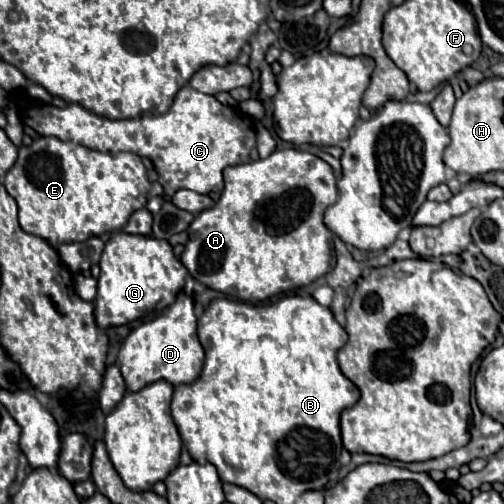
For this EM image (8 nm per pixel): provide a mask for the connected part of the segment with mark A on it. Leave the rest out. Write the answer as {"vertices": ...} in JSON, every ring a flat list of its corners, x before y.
{"vertices":[[285,148,271,156,223,170,225,188,219,202,203,210,191,222,189,240,181,254,189,274,211,290,235,296,243,302,263,302,271,296,307,286,327,274,333,264,333,234,323,226,323,210,337,198,337,180,327,162,309,152]]}

